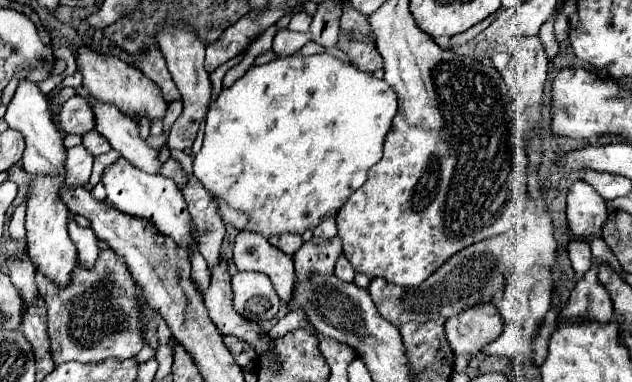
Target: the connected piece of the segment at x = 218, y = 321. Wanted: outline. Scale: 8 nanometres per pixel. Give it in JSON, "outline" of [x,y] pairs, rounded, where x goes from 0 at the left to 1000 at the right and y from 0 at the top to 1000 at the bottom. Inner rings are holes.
{"outline":[[[358,686],[335,707],[335,738],[329,764],[323,770],[323,796],[329,806],[332,838],[342,848],[348,874],[364,874],[389,890],[396,906],[405,911],[408,927],[421,927],[430,916],[430,890],[415,880],[415,859],[402,843],[392,843],[367,812],[367,764],[364,764],[364,717],[358,707]]]}

